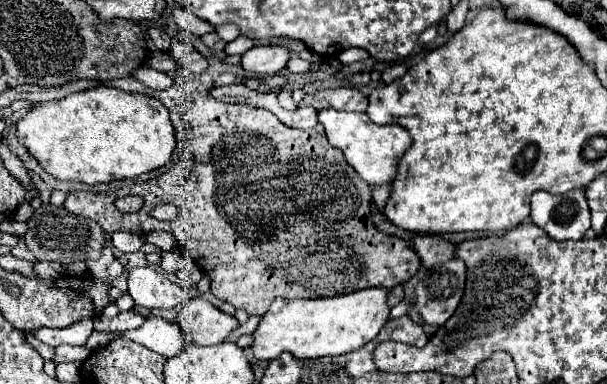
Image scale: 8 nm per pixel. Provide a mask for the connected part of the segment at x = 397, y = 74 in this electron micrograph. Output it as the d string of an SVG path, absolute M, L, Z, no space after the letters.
M393 64L393 66L389 66L389 68L381 74L381 80L383 80L383 82L393 82L395 78L401 78L405 72L407 72L407 68L405 68L403 64Z

